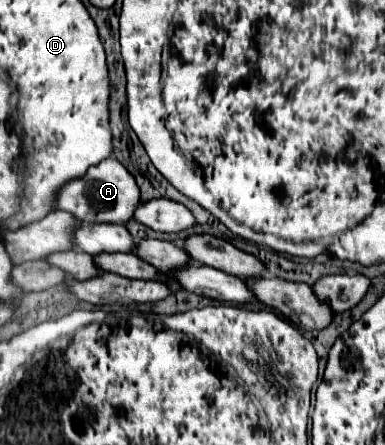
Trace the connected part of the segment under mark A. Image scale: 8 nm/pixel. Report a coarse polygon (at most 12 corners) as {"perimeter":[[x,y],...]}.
{"perimeter":[[112,157],[68,181],[56,211],[82,223],[126,223],[140,195]]}

